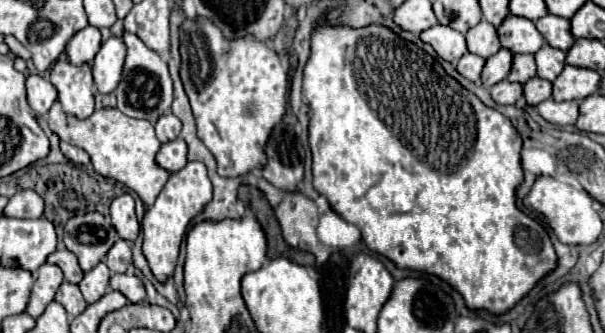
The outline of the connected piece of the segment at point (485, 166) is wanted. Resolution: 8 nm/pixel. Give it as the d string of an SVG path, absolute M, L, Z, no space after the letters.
M319 19L311 33L311 53L303 71L303 97L307 97L307 105L311 109L309 149L313 155L313 185L317 193L327 197L331 209L339 217L343 217L347 223L353 223L361 231L361 237L371 251L389 257L401 269L407 267L435 273L463 295L469 309L487 309L491 313L503 313L511 309L539 279L543 279L545 273L555 269L557 257L547 231L515 205L515 187L523 181L521 137L517 129L505 115L483 105L477 95L471 93L469 97L469 91L453 77L449 77L441 63L427 51L423 51L415 43L401 39L385 25L373 23L361 29L353 29L343 25L329 25L325 19Z

